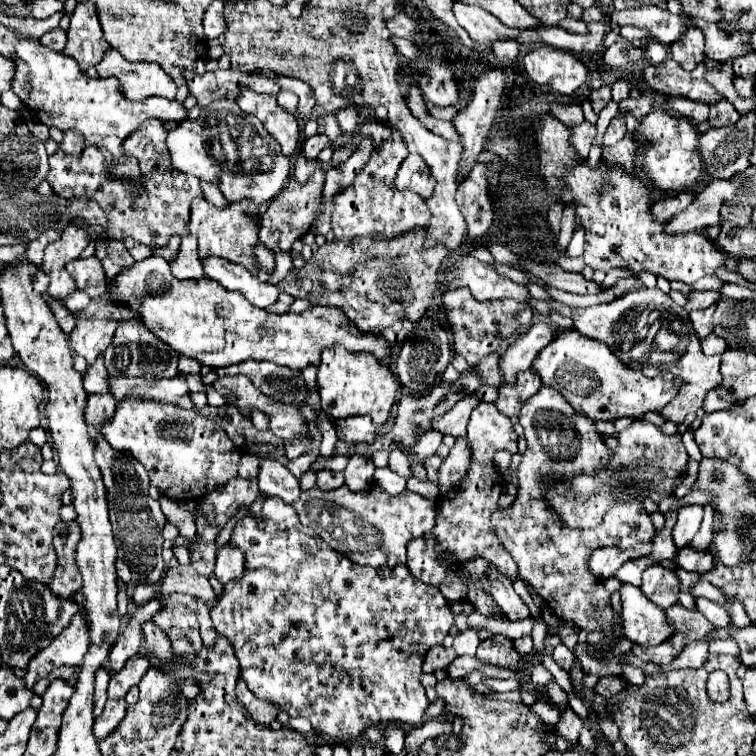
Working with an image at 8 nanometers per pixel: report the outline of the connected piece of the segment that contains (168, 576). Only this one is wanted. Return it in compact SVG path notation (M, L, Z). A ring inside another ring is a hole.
M191 565L169 567L161 579L161 597L167 599L169 593L187 593L209 605L215 603L215 593L205 575L199 575Z

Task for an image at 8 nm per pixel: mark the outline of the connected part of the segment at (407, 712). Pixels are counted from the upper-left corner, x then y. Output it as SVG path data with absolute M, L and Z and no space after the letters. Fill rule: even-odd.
M276 496L266 497L259 515L247 513L247 519L239 519L233 527L233 535L231 535L229 543L243 551L245 569L243 569L243 577L239 581L231 583L233 589L223 591L223 597L211 609L211 619L213 619L215 631L221 637L227 637L231 641L235 655L241 663L241 679L247 683L247 687L259 699L273 703L279 711L289 713L289 717L309 719L313 729L319 729L321 733L335 737L335 739L341 739L345 735L359 735L359 733L363 733L363 729L367 729L371 725L387 725L391 721L407 723L411 727L423 725L423 717L429 707L429 699L425 695L423 685L419 683L421 673L423 673L421 665L423 665L425 653L431 647L443 643L449 629L453 627L453 613L449 609L447 599L439 593L439 589L415 579L405 565L399 565L393 569L385 567L385 569L377 571L373 567L359 567L357 563L351 563L345 555L339 555L339 551L331 551L331 547L327 547L327 543L323 543L323 539L319 539L319 535L307 533L305 527L299 523L299 517L295 515L295 509L283 507L281 499Z

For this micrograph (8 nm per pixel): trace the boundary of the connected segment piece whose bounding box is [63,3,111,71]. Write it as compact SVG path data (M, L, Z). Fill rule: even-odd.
M93 3L77 5L75 13L71 15L71 27L67 35L69 35L69 41L63 53L73 57L79 63L81 71L87 71L89 67L97 65L103 59L103 53L111 49L103 37Z

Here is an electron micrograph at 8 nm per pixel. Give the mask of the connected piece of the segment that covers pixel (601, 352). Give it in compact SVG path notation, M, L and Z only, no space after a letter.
M579 331L559 333L543 351L539 351L531 369L541 375L543 385L557 389L577 413L583 413L585 417L589 417L593 421L613 421L619 417L639 419L649 411L663 409L683 387L683 383L679 383L677 379L667 381L663 377L653 377L653 379L645 377L643 373L639 373L639 371L631 369L629 365L625 365L623 361L619 361L605 343L599 343L597 339L587 339L585 335L579 335Z

